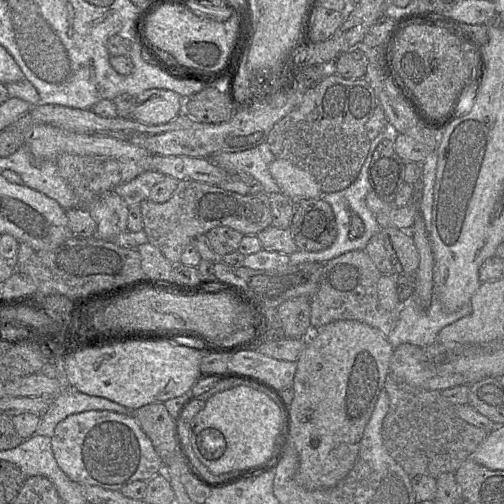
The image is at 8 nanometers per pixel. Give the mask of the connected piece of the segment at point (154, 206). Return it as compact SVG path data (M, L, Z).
M194 180L179 181L167 202L155 203L146 199L139 206L148 243L157 247L173 265L181 263L184 249L195 236L206 234L212 228L225 226L243 235L257 235L269 227L272 221L269 195L265 192L241 195Z

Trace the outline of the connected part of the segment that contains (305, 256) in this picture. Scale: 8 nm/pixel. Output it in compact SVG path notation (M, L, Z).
M387 123L381 130L381 132L373 140L371 140L369 152L367 154L365 162L358 177L351 185L338 192L328 194L323 193L322 199L331 205L337 224L337 237L334 240L333 244L330 247L317 252L297 250L296 252L289 255L291 265L305 262L325 263L328 260L336 258L349 251L365 250L371 237L381 230L381 227L377 222L375 215L371 212L366 204L366 196L370 191L372 191L369 182L369 170L373 154L378 144L382 140L390 137L393 131L397 132L397 130L390 123Z

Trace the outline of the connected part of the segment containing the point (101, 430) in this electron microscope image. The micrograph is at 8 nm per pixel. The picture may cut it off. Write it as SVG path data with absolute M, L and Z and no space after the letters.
M90 410L61 421L51 439L59 467L74 482L120 491L134 481L148 481L163 473L163 461L150 438L132 415Z

